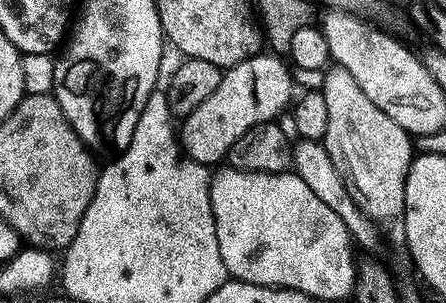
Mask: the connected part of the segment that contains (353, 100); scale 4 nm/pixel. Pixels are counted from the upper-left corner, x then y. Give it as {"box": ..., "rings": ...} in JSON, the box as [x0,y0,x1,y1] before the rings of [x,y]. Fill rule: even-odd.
{"box":[320,65,412,247],"rings":[[[331,65],[321,78],[320,91],[327,108],[324,145],[328,156],[332,156],[332,164],[336,164],[336,172],[340,172],[352,200],[374,221],[385,241],[387,238],[392,245],[405,247],[404,188],[406,172],[412,161],[411,135],[400,128],[396,120],[384,116],[384,112],[380,112],[364,92],[360,92],[360,84],[356,84],[342,66]]]}

